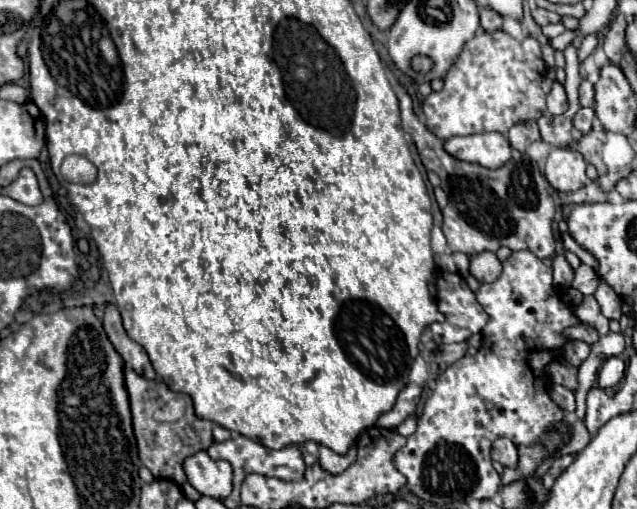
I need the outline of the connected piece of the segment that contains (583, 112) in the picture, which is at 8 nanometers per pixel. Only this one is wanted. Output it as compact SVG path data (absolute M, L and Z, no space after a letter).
M580 109L576 115L574 115L574 127L586 135L590 129L592 129L592 121L594 121L594 111L592 109Z

